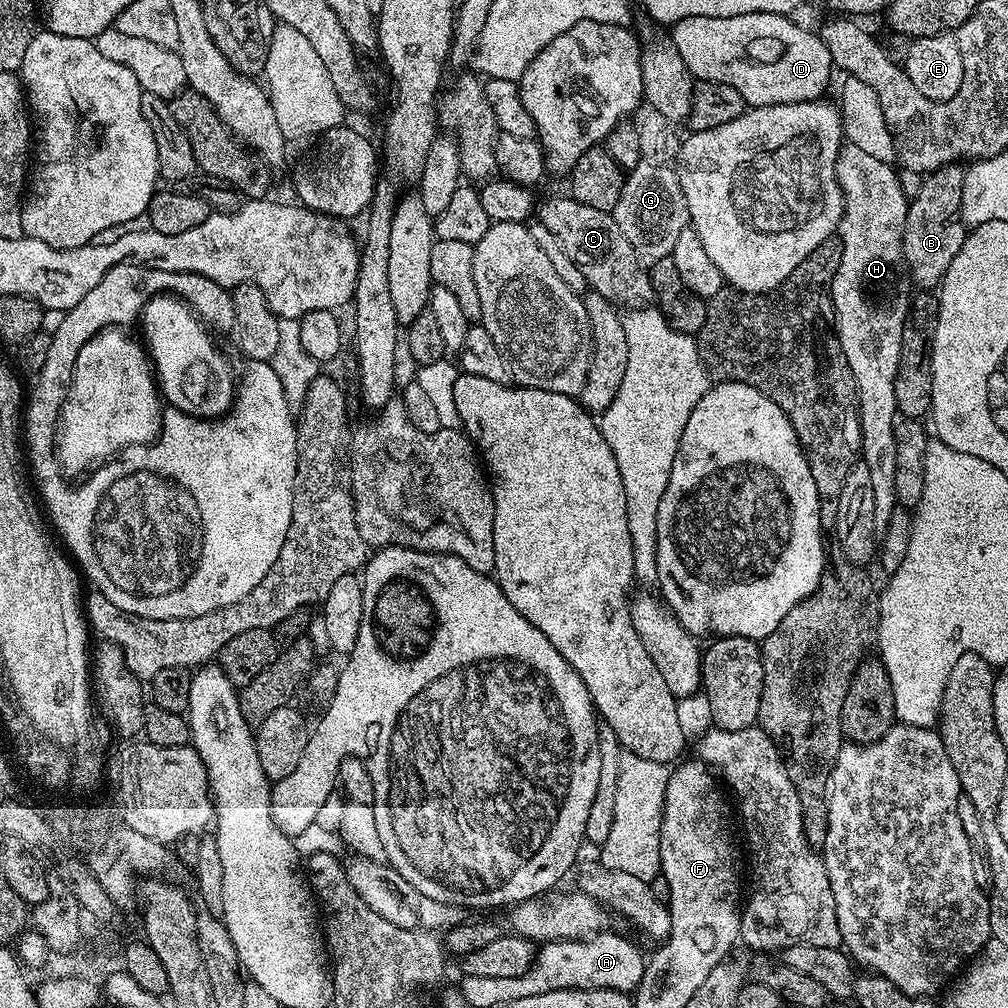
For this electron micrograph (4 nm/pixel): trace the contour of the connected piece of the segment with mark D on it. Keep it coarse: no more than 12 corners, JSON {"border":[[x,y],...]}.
{"border":[[769,12],[681,20],[696,78],[753,108],[819,100],[834,73],[815,31]]}

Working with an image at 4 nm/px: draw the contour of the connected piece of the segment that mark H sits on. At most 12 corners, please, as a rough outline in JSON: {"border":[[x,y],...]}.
{"border":[[849,142],[830,285],[874,522],[898,505],[910,293],[897,169]]}

